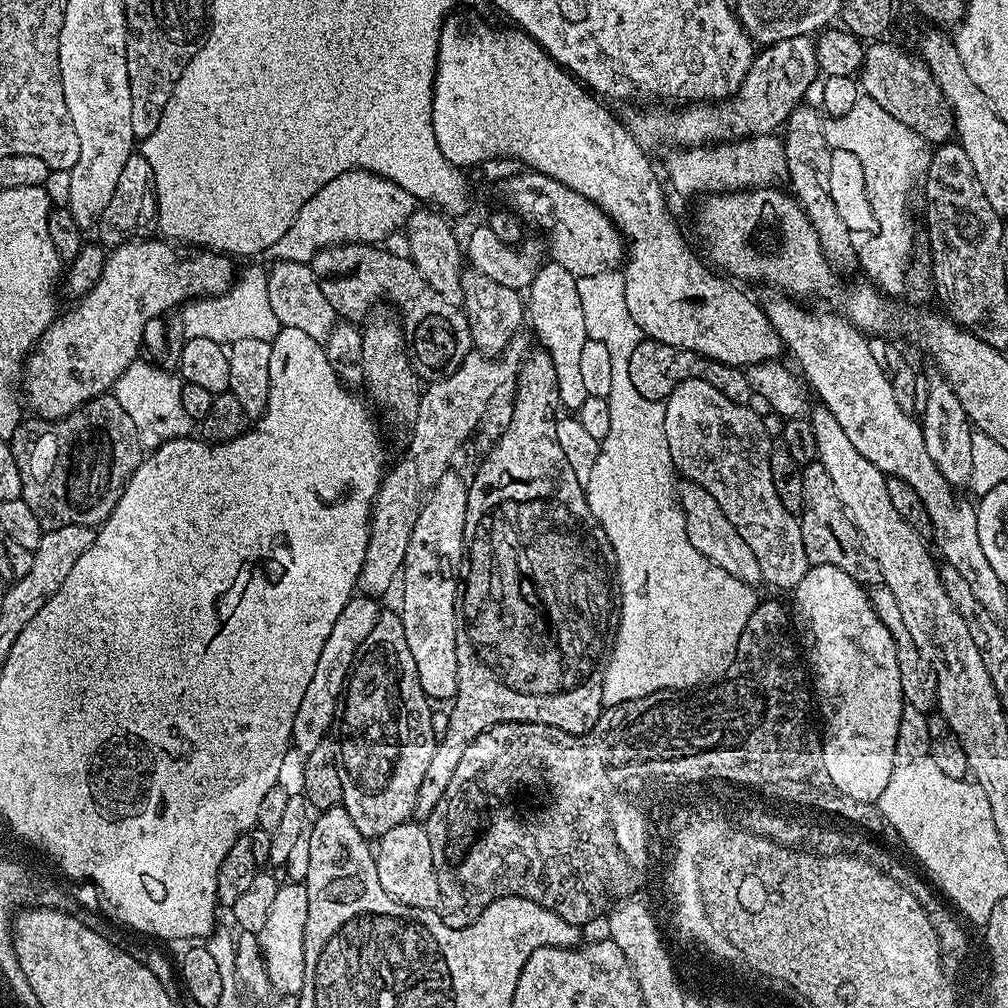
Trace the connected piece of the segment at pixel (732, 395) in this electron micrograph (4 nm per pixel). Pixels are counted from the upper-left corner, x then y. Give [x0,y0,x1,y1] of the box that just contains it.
[630,338,754,405]

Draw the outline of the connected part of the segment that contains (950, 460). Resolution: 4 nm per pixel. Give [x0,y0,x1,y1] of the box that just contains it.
[922,371,974,486]

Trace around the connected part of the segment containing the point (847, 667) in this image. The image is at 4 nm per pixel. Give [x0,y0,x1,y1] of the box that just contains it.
[794,565,905,803]

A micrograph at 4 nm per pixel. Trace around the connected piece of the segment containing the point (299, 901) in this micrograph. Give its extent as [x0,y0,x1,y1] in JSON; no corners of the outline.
[257,881,309,995]

